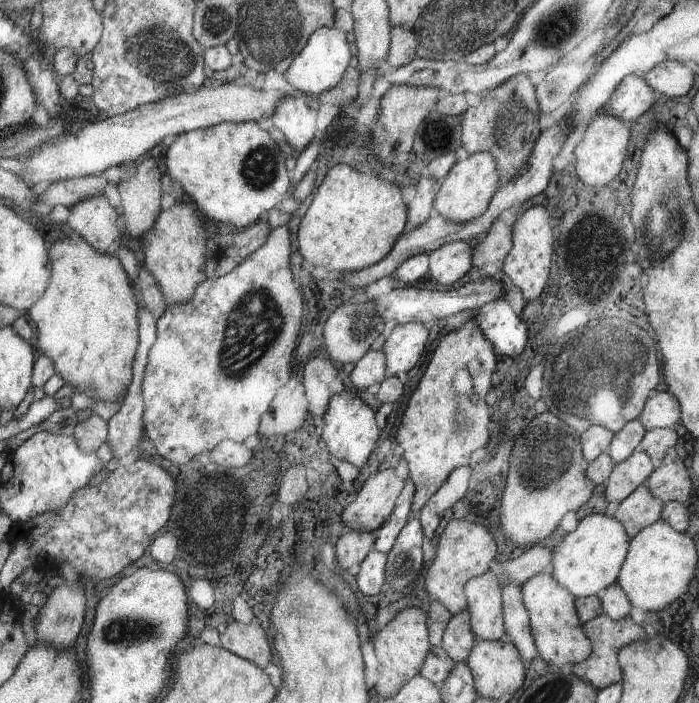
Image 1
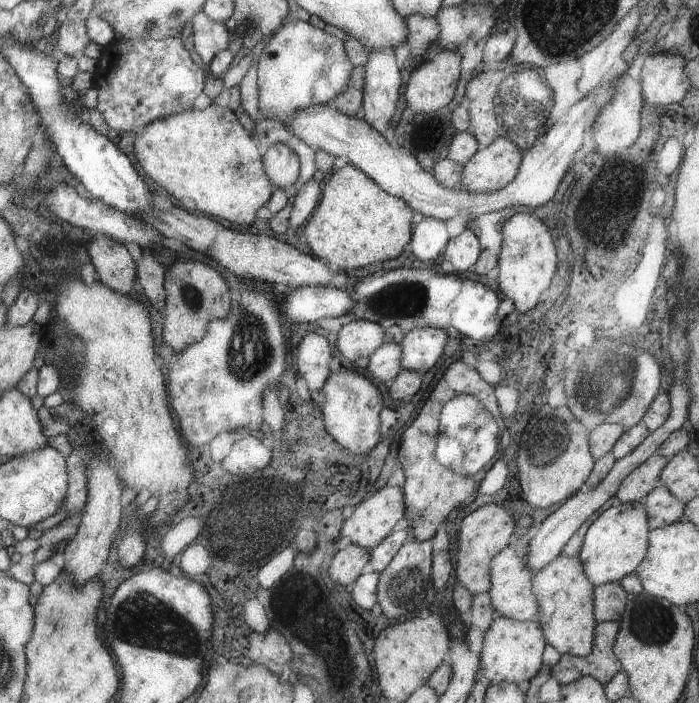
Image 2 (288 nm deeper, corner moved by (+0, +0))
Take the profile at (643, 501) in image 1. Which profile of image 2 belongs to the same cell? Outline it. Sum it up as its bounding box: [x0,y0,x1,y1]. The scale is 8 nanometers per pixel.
[643,484,683,532]

